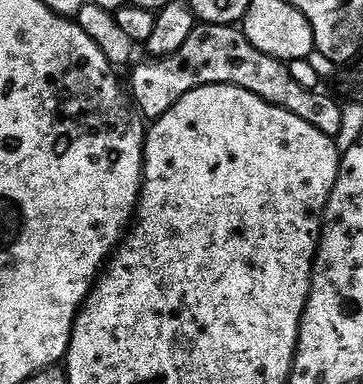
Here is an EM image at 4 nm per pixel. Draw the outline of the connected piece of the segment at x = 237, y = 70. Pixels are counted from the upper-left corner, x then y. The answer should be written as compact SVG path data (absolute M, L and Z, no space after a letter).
M195 24L188 39L184 39L172 55L147 56L145 60L131 71L130 85L128 81L128 96L143 118L164 115L180 95L201 85L239 85L276 107L284 107L284 111L292 111L292 115L300 115L304 123L312 123L312 127L324 131L324 135L335 138L340 131L339 99L322 93L321 88L300 87L300 83L292 79L287 62L252 47L241 28L234 25Z

